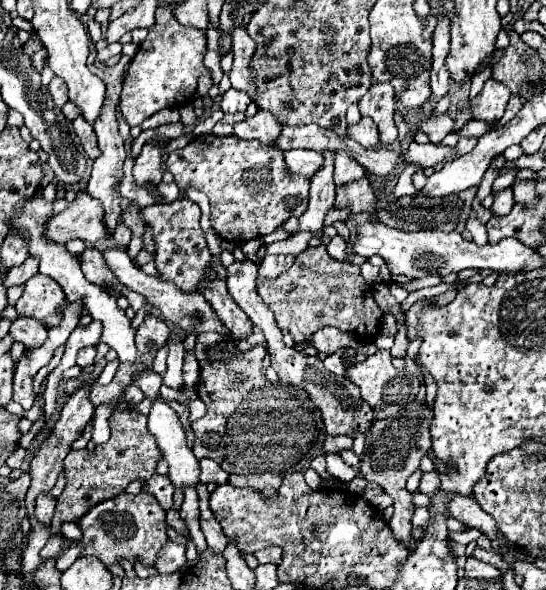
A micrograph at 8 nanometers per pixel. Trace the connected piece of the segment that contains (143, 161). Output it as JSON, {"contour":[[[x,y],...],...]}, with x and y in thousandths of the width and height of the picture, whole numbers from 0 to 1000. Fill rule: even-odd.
{"contour":[[[264,244],[256,264],[249,268],[249,278],[245,278],[245,305],[253,315],[264,315],[267,308],[293,312],[297,292],[300,292],[297,268],[300,268],[297,247]]]}

